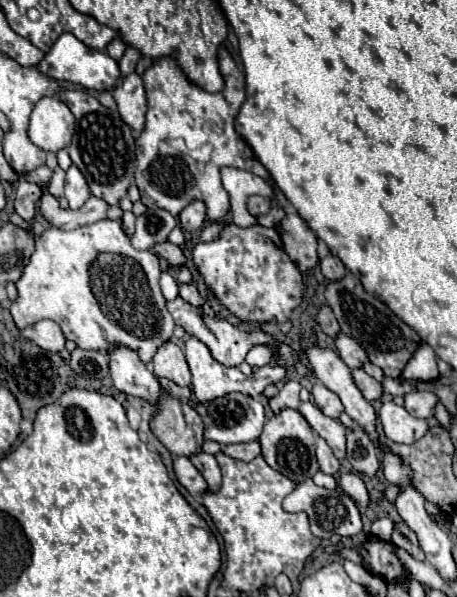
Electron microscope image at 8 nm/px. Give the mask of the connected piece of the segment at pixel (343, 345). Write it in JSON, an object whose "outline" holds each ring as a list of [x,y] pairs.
{"outline":[[[339,333],[339,335],[335,337],[335,347],[337,347],[341,359],[345,361],[345,365],[351,367],[351,369],[353,369],[353,367],[361,367],[361,365],[367,361],[365,349],[363,349],[357,341],[353,341],[351,337],[347,337],[347,335],[343,335],[343,333]]]}

